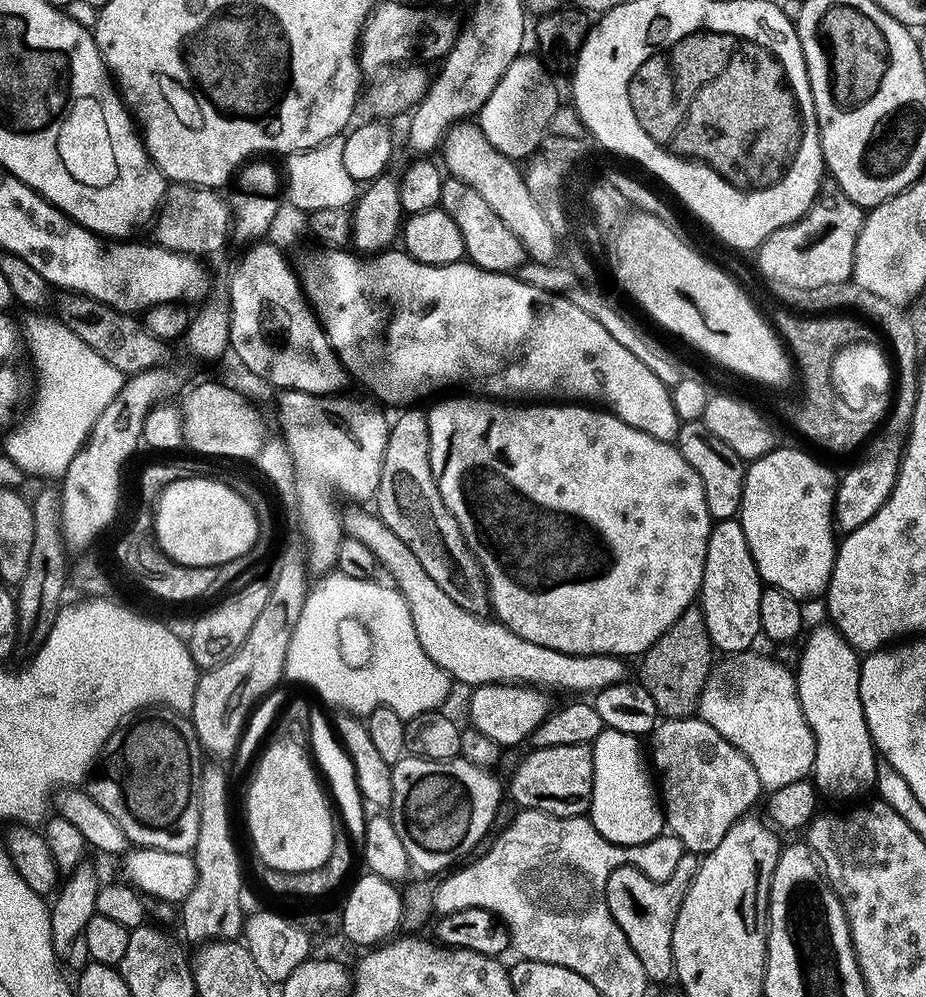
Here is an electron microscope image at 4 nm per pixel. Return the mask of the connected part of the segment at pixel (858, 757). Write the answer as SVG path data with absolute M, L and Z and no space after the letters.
M823 623L807 631L808 638L796 665L796 685L803 717L815 736L813 784L823 795L850 798L875 787L878 753L862 710L861 657L836 628Z

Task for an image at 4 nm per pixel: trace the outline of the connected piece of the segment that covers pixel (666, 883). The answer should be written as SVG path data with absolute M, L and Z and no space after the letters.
M686 854L674 866L674 874L665 880L650 878L642 870L626 866L618 866L610 874L606 882L606 902L614 922L626 934L626 942L630 942L630 950L638 954L638 962L642 962L642 970L646 970L649 981L673 979L674 966L674 922L678 918L678 910L686 898L686 890L690 890L692 880L696 877L698 860L695 855Z

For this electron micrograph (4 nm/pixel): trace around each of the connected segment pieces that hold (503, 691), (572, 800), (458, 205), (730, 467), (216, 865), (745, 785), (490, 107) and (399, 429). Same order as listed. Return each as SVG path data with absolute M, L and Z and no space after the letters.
M482 684L471 689L468 719L471 727L480 731L494 743L520 744L531 737L536 727L553 711L549 693L526 684Z
M587 744L532 748L512 776L512 800L521 809L570 818L583 816L592 807L594 758Z
M455 178L445 179L439 207L443 208L446 214L450 214L450 218L454 218L454 226L458 226L458 230L462 232L467 259L479 268L491 272L511 273L526 260L522 242L518 242L518 238L509 230L506 222L502 222L502 218L498 218L498 214L494 214L494 210L486 206L482 194L478 194L478 190L474 190L466 182Z
M703 419L683 421L676 435L675 445L679 448L682 458L690 462L690 470L702 478L702 490L706 494L706 510L712 515L713 521L733 519L740 511L742 494L744 493L744 473L746 462L722 438L717 438L704 425Z
M220 768L200 769L198 786L198 806L200 807L200 825L198 842L194 849L197 868L196 884L189 896L178 908L178 924L184 927L184 936L193 940L196 946L203 946L214 940L236 940L243 933L246 911L240 901L240 856L236 853L236 844L232 841L232 820L228 817L228 776Z
M699 716L663 719L650 734L651 740L650 760L658 777L669 833L679 838L689 853L712 852L730 826L745 815L762 794L758 774L736 747Z
M516 55L480 107L478 123L482 134L486 142L490 142L490 146L494 146L494 150L503 156L526 158L535 153L541 147L540 140L545 139L547 123L562 104L562 99L556 93L556 84L548 77L544 67L545 61L539 55Z
M408 406L397 420L391 421L388 430L388 445L382 458L382 478L374 497L375 515L406 546L410 546L414 558L422 562L422 570L438 582L462 610L484 614L489 611L488 579L476 556L468 548L466 538L450 510L442 502L442 494L436 485L430 462L430 426L427 411L420 406Z

